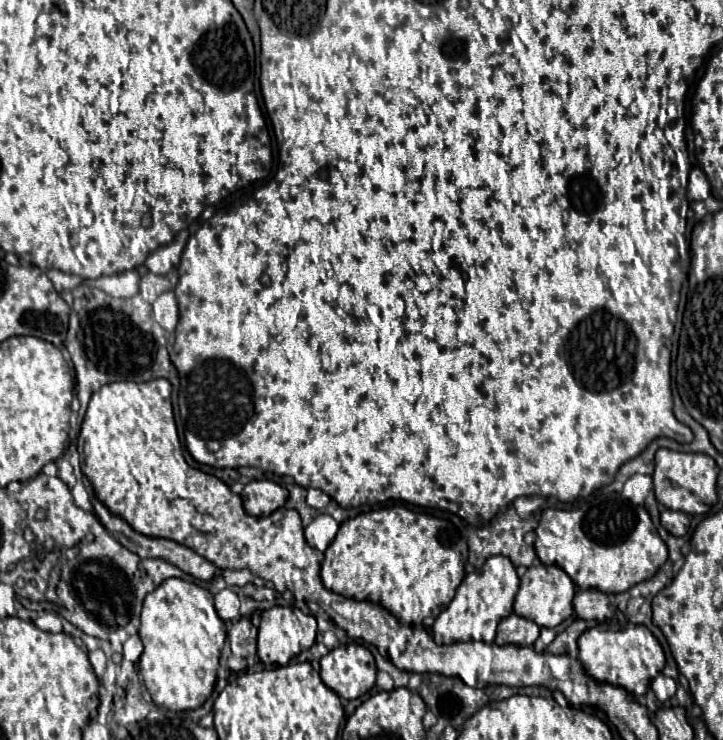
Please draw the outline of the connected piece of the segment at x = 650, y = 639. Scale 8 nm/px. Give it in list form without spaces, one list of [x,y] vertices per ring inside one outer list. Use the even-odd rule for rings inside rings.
[[[595,626],[579,636],[579,662],[595,682],[613,684],[625,688],[633,696],[647,692],[653,678],[665,666],[665,655],[661,644],[645,626],[627,626],[623,630],[603,630]]]

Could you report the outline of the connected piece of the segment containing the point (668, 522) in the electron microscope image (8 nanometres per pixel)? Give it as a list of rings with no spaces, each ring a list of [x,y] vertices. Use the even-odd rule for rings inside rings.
[[[663,510],[661,512],[661,526],[671,532],[673,536],[685,536],[689,530],[689,518],[683,512],[675,510]]]

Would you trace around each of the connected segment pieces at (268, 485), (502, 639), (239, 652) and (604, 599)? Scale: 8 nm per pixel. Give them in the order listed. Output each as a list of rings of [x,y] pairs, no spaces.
[[[251,480],[241,492],[243,508],[249,516],[269,516],[273,510],[281,508],[287,498],[287,488],[271,480]]]
[[[511,614],[503,618],[497,626],[497,646],[533,646],[533,642],[539,638],[539,626],[535,622],[529,622],[527,618],[521,618],[517,614]]]
[[[239,618],[237,622],[233,622],[231,630],[227,632],[227,638],[231,642],[231,652],[233,656],[229,656],[229,668],[235,670],[235,672],[241,672],[241,670],[249,670],[255,666],[257,658],[255,658],[255,640],[257,640],[257,628],[251,624],[249,618]]]
[[[579,590],[573,598],[573,610],[577,610],[577,618],[581,620],[609,620],[615,614],[615,606],[611,604],[609,596],[599,590]]]

